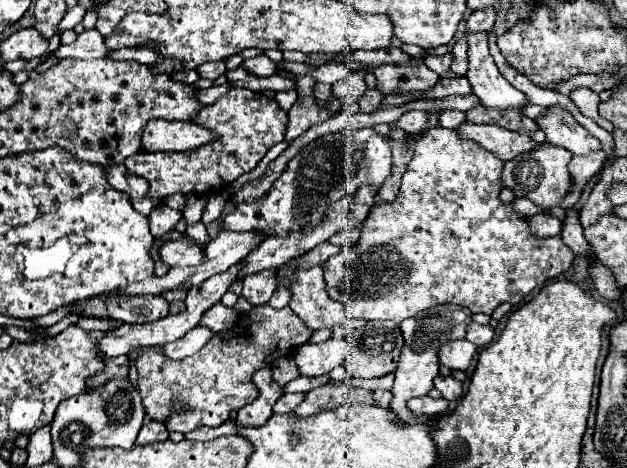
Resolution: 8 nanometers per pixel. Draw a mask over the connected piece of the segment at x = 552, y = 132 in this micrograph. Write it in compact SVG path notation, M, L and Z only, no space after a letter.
M549 107L547 113L537 119L537 125L545 131L547 143L563 147L573 155L589 155L601 149L601 141L589 135L565 109Z

